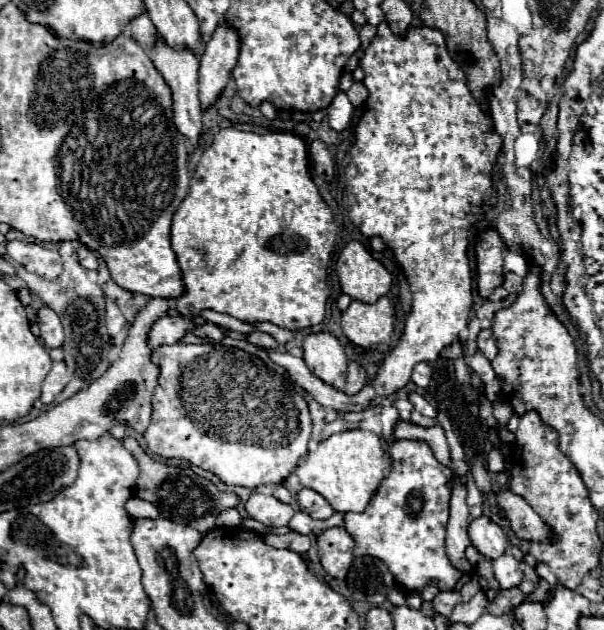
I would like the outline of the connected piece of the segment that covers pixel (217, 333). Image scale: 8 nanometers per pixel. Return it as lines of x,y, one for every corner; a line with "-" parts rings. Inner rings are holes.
203,322
199,324
197,328
191,330
195,336
203,338
203,340
209,340
209,342
221,342
223,340
223,330
211,322

